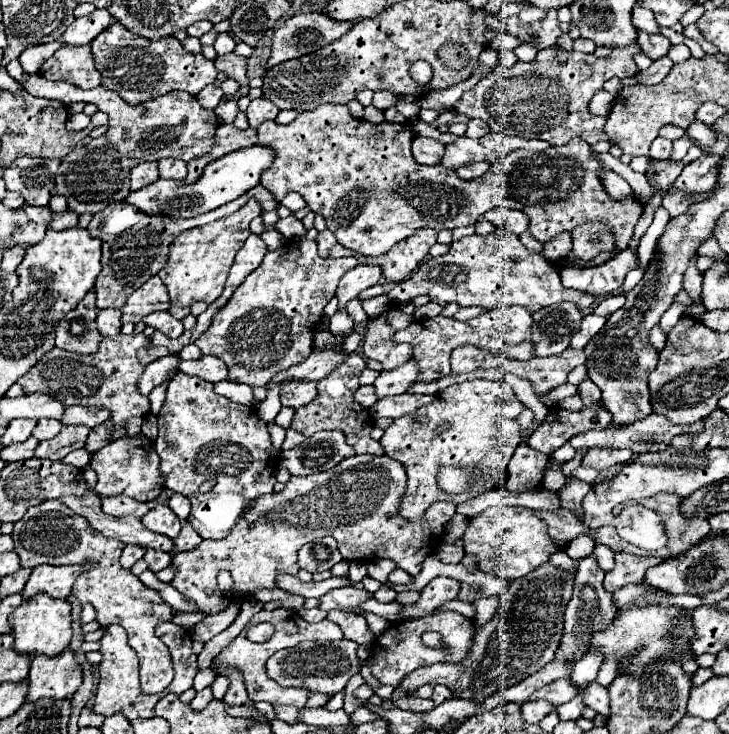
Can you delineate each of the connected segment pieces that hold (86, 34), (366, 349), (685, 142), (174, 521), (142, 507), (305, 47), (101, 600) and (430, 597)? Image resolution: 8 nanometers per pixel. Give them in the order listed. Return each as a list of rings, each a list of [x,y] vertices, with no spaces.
[[[95,10],[89,16],[77,18],[61,36],[65,46],[81,46],[89,44],[101,30],[111,26],[115,18],[107,10]]]
[[[383,316],[373,318],[373,322],[367,324],[367,334],[363,342],[363,354],[371,360],[381,362],[383,370],[399,368],[401,364],[409,362],[413,358],[411,344],[395,344],[391,342],[393,328],[385,322]]]
[[[683,136],[683,138],[675,140],[675,142],[673,142],[673,152],[671,152],[669,162],[679,162],[679,160],[687,154],[687,150],[689,150],[691,146],[693,146],[693,140],[691,140],[689,136]]]
[[[159,504],[153,510],[149,510],[141,522],[151,530],[151,532],[159,532],[165,534],[169,538],[177,538],[179,530],[181,530],[181,522],[179,518],[171,512],[171,508],[167,504]]]
[[[127,496],[103,498],[103,500],[101,500],[101,506],[103,506],[103,512],[105,512],[105,514],[117,516],[117,518],[123,518],[123,516],[137,516],[137,518],[141,518],[141,516],[149,510],[149,504],[131,500],[131,498],[127,498]]]
[[[323,12],[297,14],[289,18],[275,34],[273,34],[273,52],[267,62],[267,68],[281,64],[291,58],[299,58],[311,54],[353,28],[353,22],[335,22],[329,20]]]
[[[49,500],[43,502],[35,508],[29,508],[25,512],[25,516],[15,524],[13,530],[13,540],[15,540],[15,552],[21,558],[21,566],[23,568],[35,568],[37,564],[87,564],[91,563],[90,569],[81,574],[73,588],[72,594],[77,598],[79,604],[93,604],[95,612],[97,612],[97,622],[101,622],[103,626],[107,624],[119,624],[127,630],[129,634],[129,646],[137,652],[139,656],[139,676],[141,676],[141,692],[143,694],[159,694],[163,692],[171,680],[173,680],[173,666],[171,666],[171,658],[169,658],[169,650],[167,646],[155,636],[155,628],[165,622],[171,620],[175,616],[175,610],[161,598],[161,594],[153,588],[147,588],[131,570],[121,568],[119,564],[119,556],[123,550],[123,542],[113,540],[113,538],[103,538],[99,532],[95,532],[85,518],[77,516],[75,512],[71,512],[65,504],[57,502],[57,500]]]
[[[437,576],[437,578],[433,578],[433,580],[421,590],[421,598],[417,600],[417,604],[413,604],[413,606],[403,606],[403,616],[405,616],[407,620],[423,618],[423,616],[427,616],[431,610],[435,610],[437,606],[441,606],[443,602],[455,600],[459,588],[461,588],[461,582],[459,582],[459,580],[445,578],[445,576]]]

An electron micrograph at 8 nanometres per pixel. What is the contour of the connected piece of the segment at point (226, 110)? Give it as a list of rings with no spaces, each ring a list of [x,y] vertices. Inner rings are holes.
[[[221,100],[214,111],[220,124],[231,124],[239,113],[239,107],[234,100]]]

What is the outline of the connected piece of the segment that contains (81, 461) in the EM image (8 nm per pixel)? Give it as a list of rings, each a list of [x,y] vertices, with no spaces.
[[[81,448],[81,450],[69,452],[69,456],[63,458],[63,464],[71,464],[71,466],[75,466],[75,468],[85,468],[85,466],[89,464],[89,460],[91,460],[91,454]]]

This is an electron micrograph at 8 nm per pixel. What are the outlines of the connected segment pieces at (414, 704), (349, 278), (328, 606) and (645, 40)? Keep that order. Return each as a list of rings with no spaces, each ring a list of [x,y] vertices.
[[[403,696],[395,702],[395,706],[401,710],[411,710],[411,712],[425,712],[425,710],[431,710],[435,704],[433,700],[423,700],[417,696]]]
[[[359,264],[357,268],[345,272],[337,286],[337,298],[339,298],[339,310],[345,310],[347,302],[357,298],[365,288],[377,284],[381,280],[381,268],[379,266],[363,266]]]
[[[335,588],[331,592],[327,592],[325,596],[321,596],[321,606],[323,610],[349,610],[353,614],[365,614],[361,610],[361,604],[365,600],[369,600],[373,594],[367,590],[359,590],[359,588]]]
[[[639,32],[639,44],[643,48],[643,54],[647,54],[651,60],[659,60],[667,54],[667,50],[671,48],[669,38],[665,38],[663,34],[647,34],[647,32]]]

